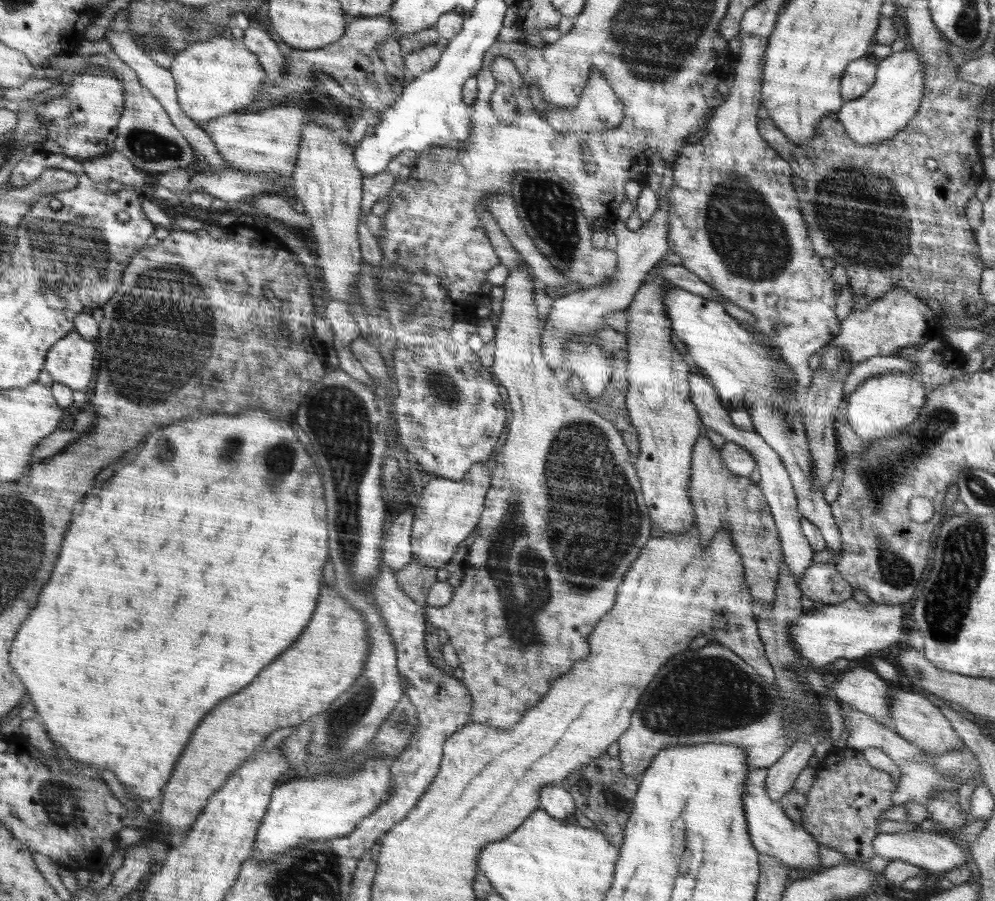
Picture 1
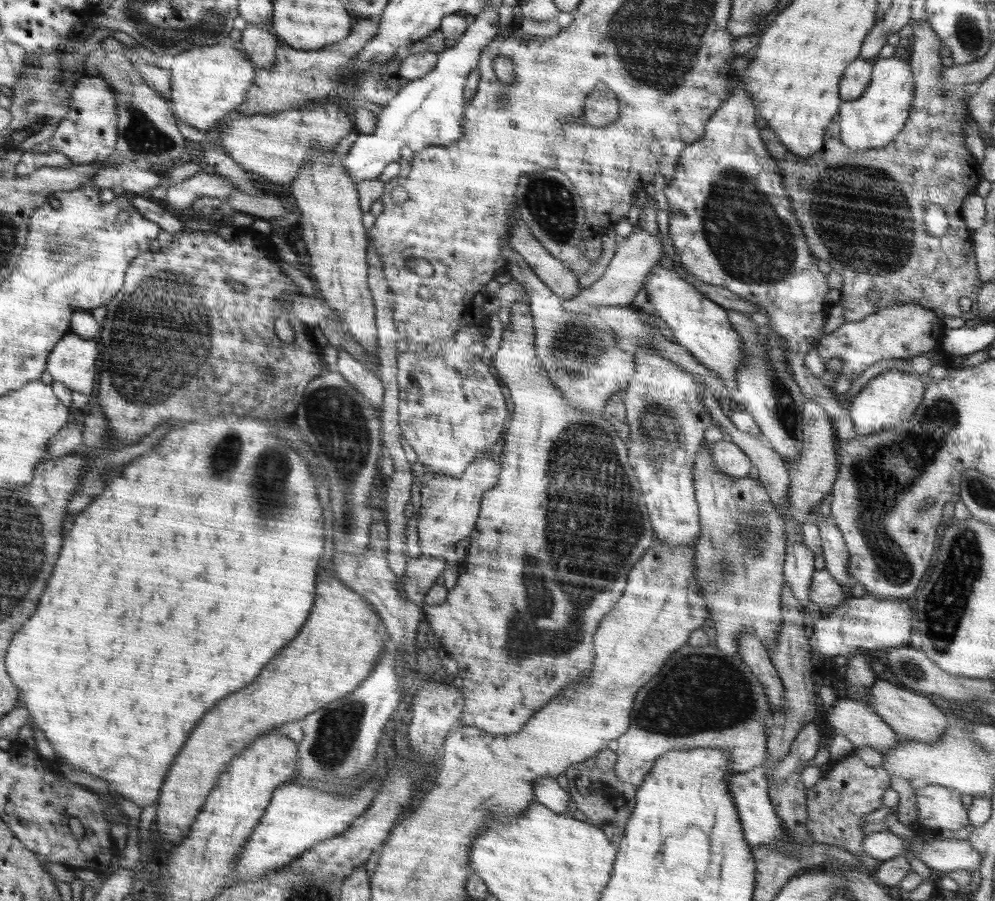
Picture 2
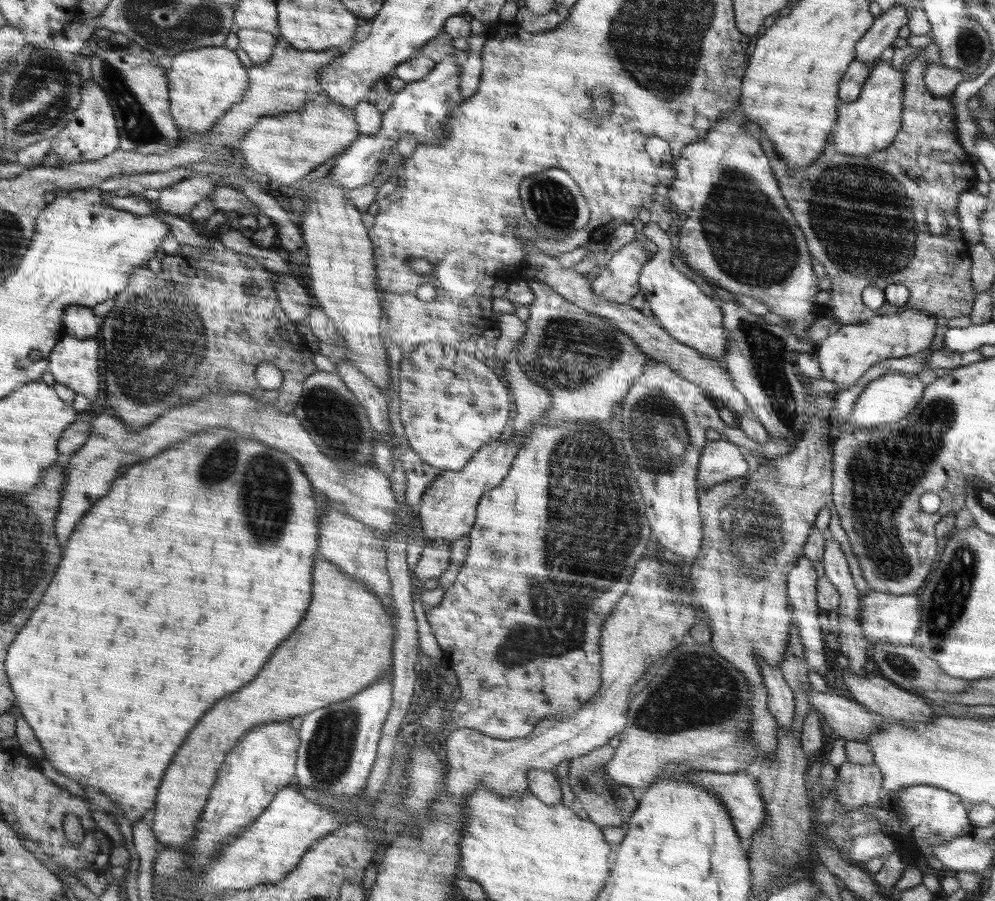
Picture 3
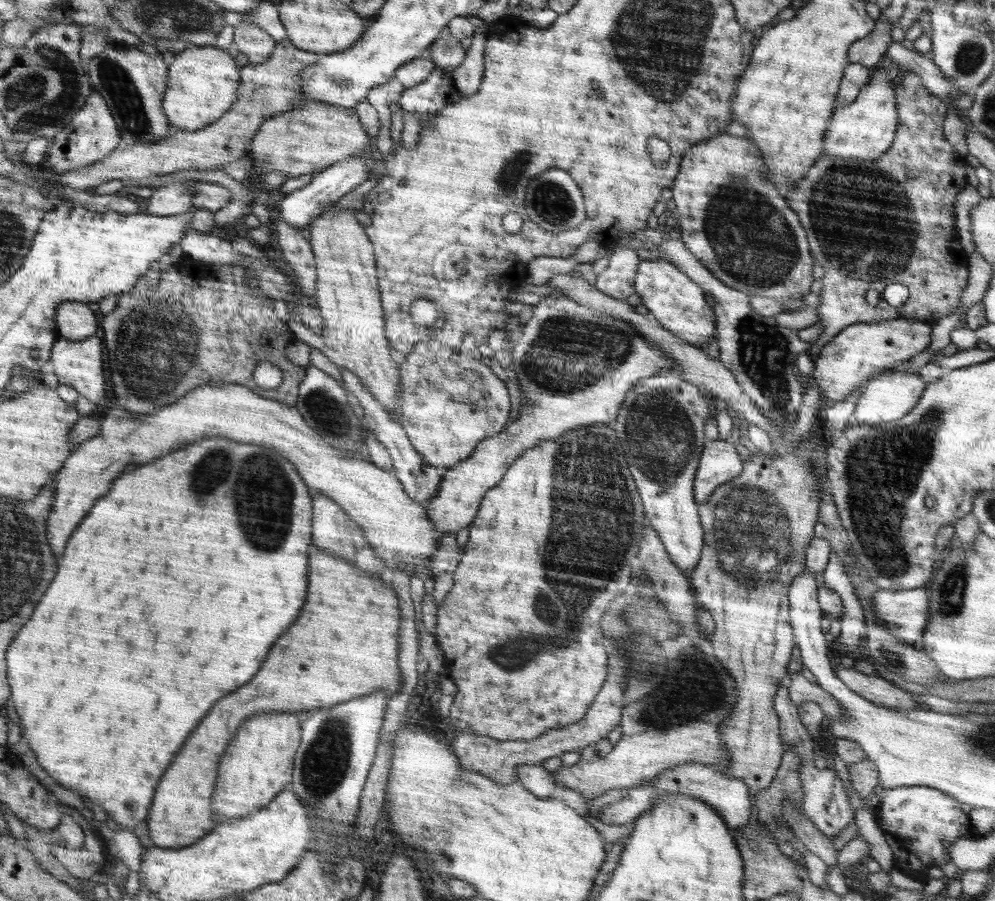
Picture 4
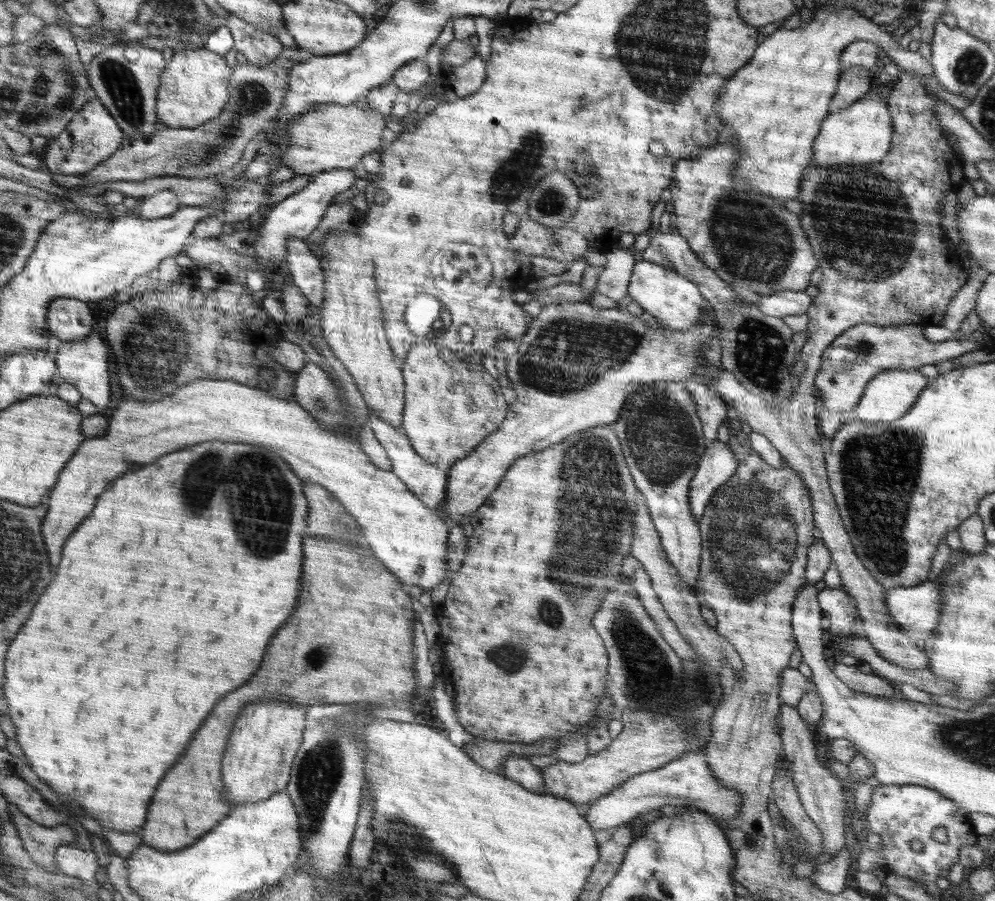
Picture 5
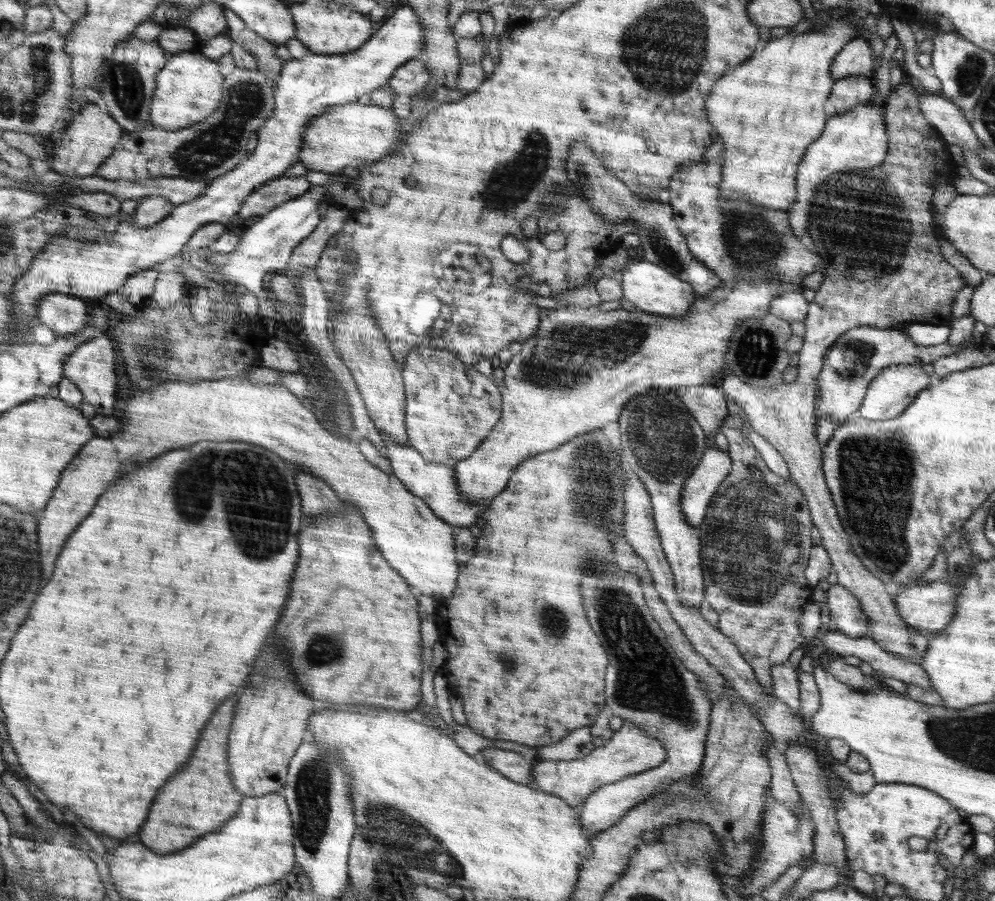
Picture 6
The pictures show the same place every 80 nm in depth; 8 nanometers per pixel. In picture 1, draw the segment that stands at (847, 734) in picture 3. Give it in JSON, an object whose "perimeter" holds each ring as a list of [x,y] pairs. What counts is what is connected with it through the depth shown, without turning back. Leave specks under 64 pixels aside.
{"perimeter":[[[850,706],[852,709],[844,719],[844,728],[850,730],[850,735],[847,738],[847,746],[858,751],[864,748],[876,747],[882,749],[892,760],[893,763],[900,769],[900,778],[897,782],[896,790],[892,795],[894,805],[902,805],[911,800],[918,804],[926,804],[940,789],[950,789],[950,787],[959,788],[959,784],[952,779],[947,779],[939,772],[934,763],[927,761],[927,751],[918,748],[915,744],[909,743],[908,740],[902,738],[894,728],[888,727],[882,722],[877,722],[871,716],[860,712],[857,708]]]}

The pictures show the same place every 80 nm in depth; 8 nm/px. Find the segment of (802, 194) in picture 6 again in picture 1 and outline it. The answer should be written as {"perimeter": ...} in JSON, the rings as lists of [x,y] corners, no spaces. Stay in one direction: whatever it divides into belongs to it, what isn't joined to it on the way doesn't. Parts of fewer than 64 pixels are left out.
{"perimeter":[[[904,49],[881,60],[876,68],[874,85],[863,96],[842,104],[837,112],[846,136],[856,144],[878,144],[892,139],[906,128],[920,107],[924,95],[924,66],[919,52]]]}

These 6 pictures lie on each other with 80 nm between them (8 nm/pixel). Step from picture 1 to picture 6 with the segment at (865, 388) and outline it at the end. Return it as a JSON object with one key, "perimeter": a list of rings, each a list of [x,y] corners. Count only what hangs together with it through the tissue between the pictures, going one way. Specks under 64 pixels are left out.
{"perimeter":[[[911,364],[889,365],[871,380],[857,414],[862,418],[874,421],[896,418],[932,381],[931,376],[923,371],[922,367]]]}

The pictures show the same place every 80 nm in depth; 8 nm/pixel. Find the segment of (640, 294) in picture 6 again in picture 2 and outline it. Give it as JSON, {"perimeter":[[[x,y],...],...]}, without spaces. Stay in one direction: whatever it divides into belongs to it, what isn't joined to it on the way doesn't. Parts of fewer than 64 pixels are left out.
{"perimeter":[[[655,266],[644,281],[647,300],[654,306],[656,314],[672,330],[677,344],[689,350],[706,368],[715,372],[728,390],[737,390],[737,370],[745,357],[738,332],[731,327],[727,309],[716,304],[674,270],[657,269]]]}

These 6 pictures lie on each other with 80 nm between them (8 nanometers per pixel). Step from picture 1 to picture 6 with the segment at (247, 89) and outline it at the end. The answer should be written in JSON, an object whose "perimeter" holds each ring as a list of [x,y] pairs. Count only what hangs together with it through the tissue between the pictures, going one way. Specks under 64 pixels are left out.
{"perimeter":[[[200,51],[175,53],[158,75],[158,87],[151,101],[149,126],[174,132],[206,119],[222,103],[224,78],[220,74],[218,61],[210,60]]]}

